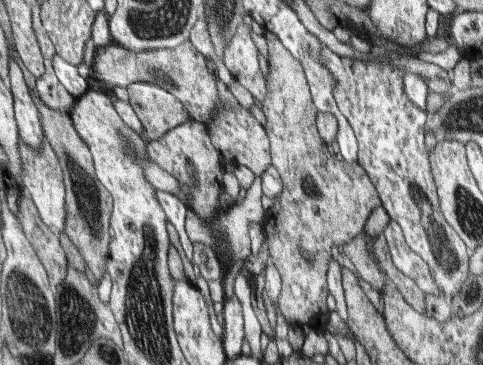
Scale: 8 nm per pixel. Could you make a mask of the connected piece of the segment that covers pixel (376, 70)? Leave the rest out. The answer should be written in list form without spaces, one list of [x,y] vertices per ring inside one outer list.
[[[325,45],[320,53],[322,63],[332,71],[336,79],[332,92],[337,106],[348,119],[357,138],[357,162],[374,183],[389,218],[396,220],[401,226],[407,245],[427,262],[430,274],[440,288],[436,294],[450,294],[450,290],[456,290],[458,280],[452,278],[452,274],[448,274],[446,278],[446,270],[436,262],[432,246],[426,238],[426,230],[420,224],[420,207],[412,196],[412,184],[416,180],[432,182],[434,178],[424,142],[427,112],[413,106],[409,102],[410,98],[404,94],[402,77],[406,70],[393,68],[387,60],[365,63],[355,58],[342,57]]]

